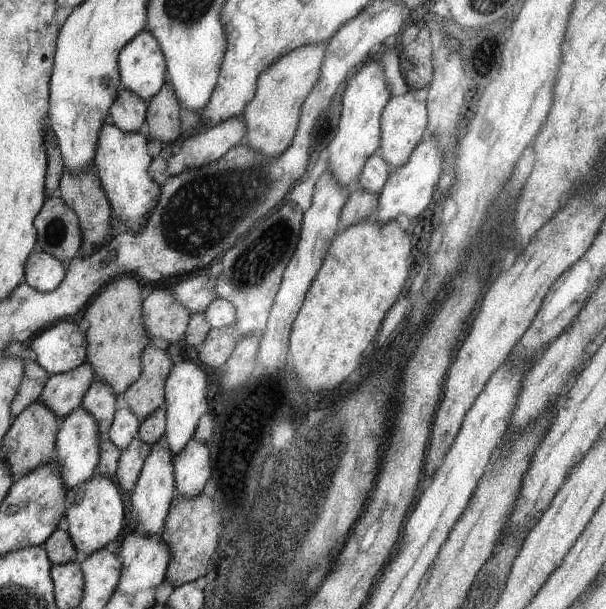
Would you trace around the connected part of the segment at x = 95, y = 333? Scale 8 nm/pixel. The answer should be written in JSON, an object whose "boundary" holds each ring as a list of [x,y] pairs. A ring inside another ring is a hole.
{"boundary":[[[124,275],[106,284],[84,310],[83,318],[90,322],[86,331],[88,361],[93,366],[97,379],[106,381],[117,395],[141,378],[141,352],[149,346],[151,340],[143,314],[140,314],[140,304],[140,282],[135,276]]]}

